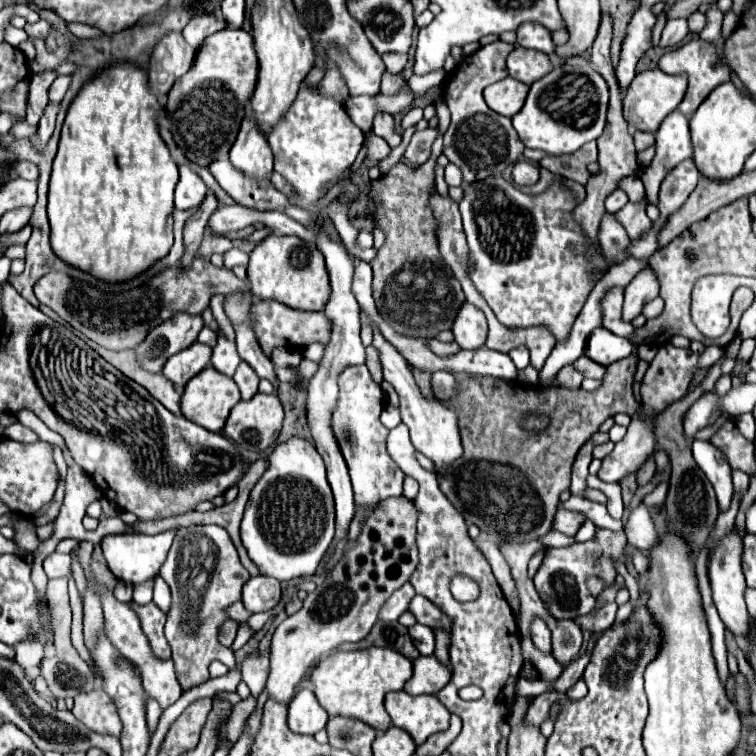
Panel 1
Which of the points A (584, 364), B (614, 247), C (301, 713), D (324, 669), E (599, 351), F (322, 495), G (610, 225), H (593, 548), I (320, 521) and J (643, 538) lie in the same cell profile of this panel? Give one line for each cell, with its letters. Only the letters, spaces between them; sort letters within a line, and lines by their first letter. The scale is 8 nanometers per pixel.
A
B G
C
D
E
F I
H
J

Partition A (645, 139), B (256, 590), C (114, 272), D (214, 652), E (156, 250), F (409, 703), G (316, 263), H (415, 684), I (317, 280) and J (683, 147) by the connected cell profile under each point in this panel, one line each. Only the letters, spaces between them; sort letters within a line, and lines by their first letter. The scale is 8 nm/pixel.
A
B
C E
D
F
G I
H
J

